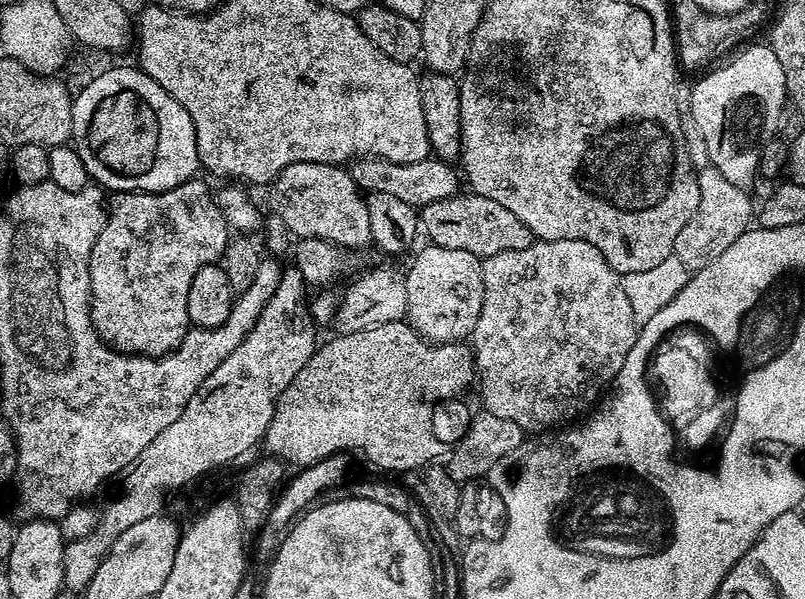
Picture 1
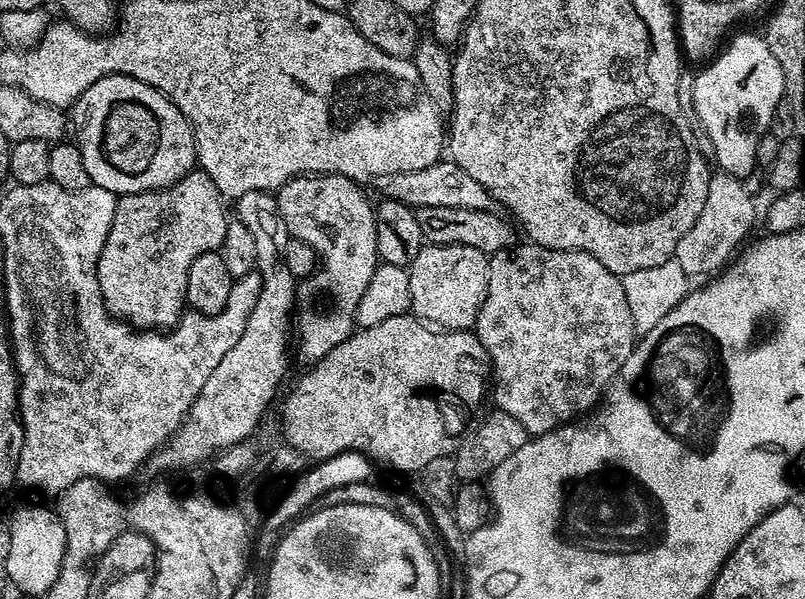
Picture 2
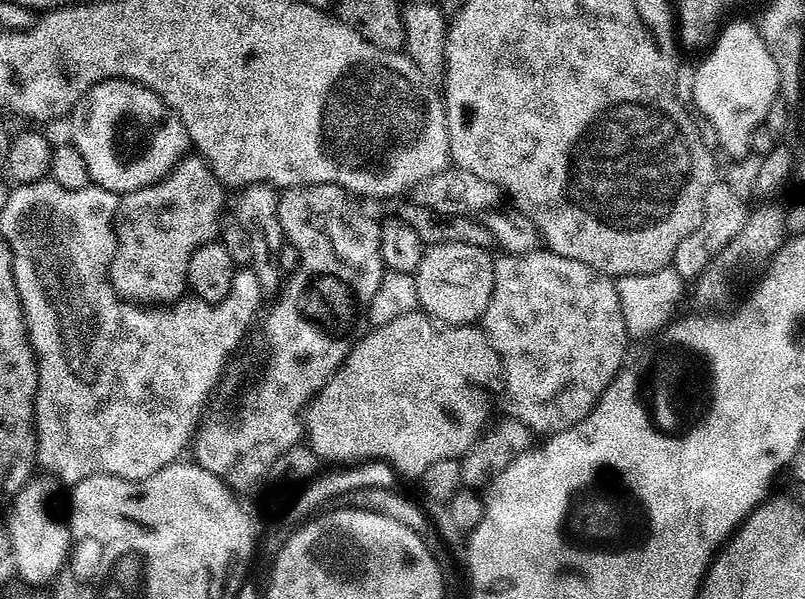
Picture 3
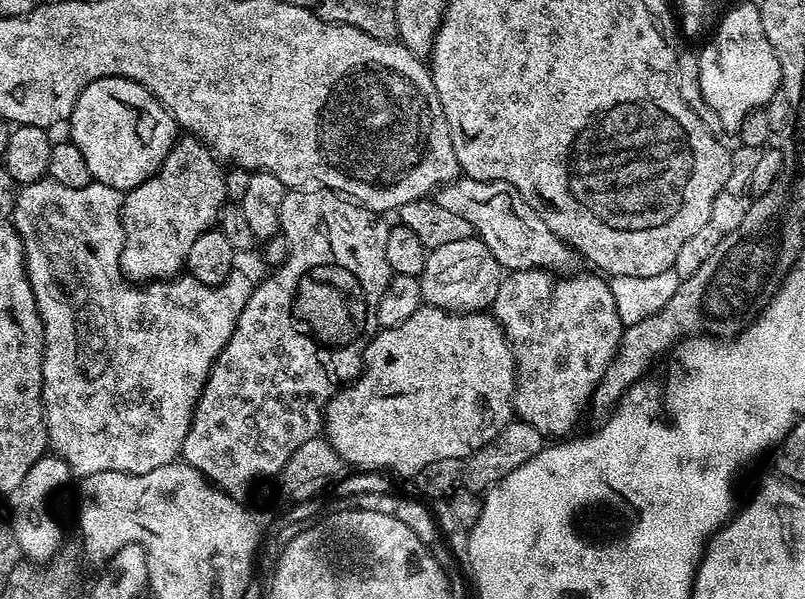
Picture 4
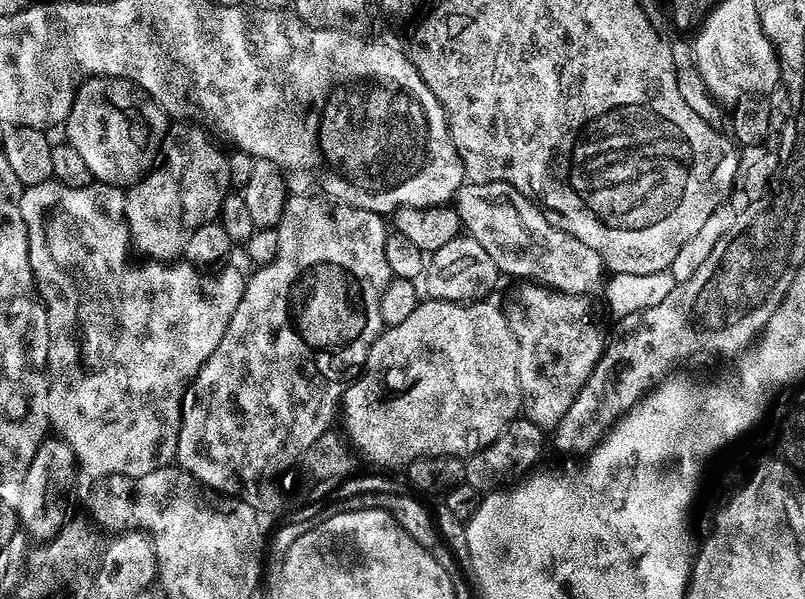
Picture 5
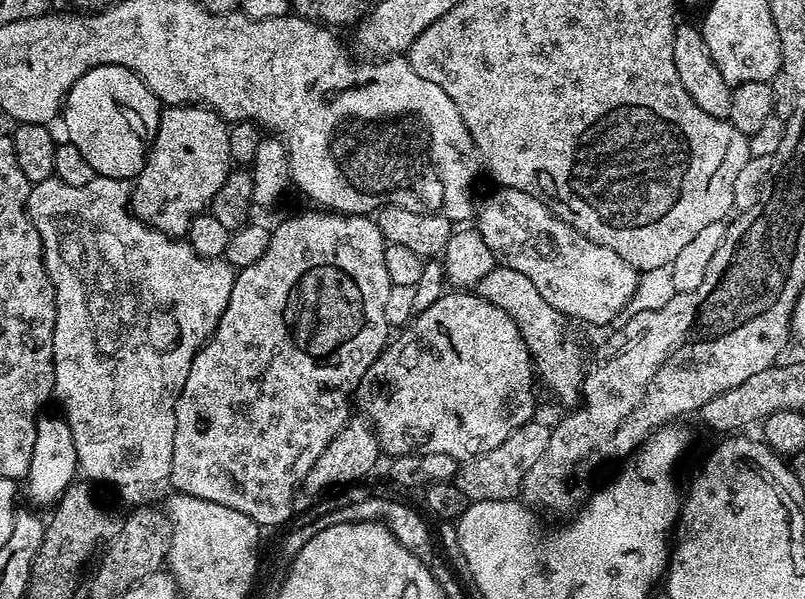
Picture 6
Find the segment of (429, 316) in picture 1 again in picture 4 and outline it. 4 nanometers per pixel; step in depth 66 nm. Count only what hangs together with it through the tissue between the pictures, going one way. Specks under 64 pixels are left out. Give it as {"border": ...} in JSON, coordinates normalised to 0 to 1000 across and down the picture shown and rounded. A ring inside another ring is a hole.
{"border":[[[594,397],[554,404],[554,411],[544,411],[532,421],[524,457],[519,462],[522,482],[527,492],[527,508],[550,514],[553,521],[570,524],[574,521],[600,521],[610,516],[611,506],[619,497],[619,477],[624,466],[620,437],[609,424],[609,417]]]}

